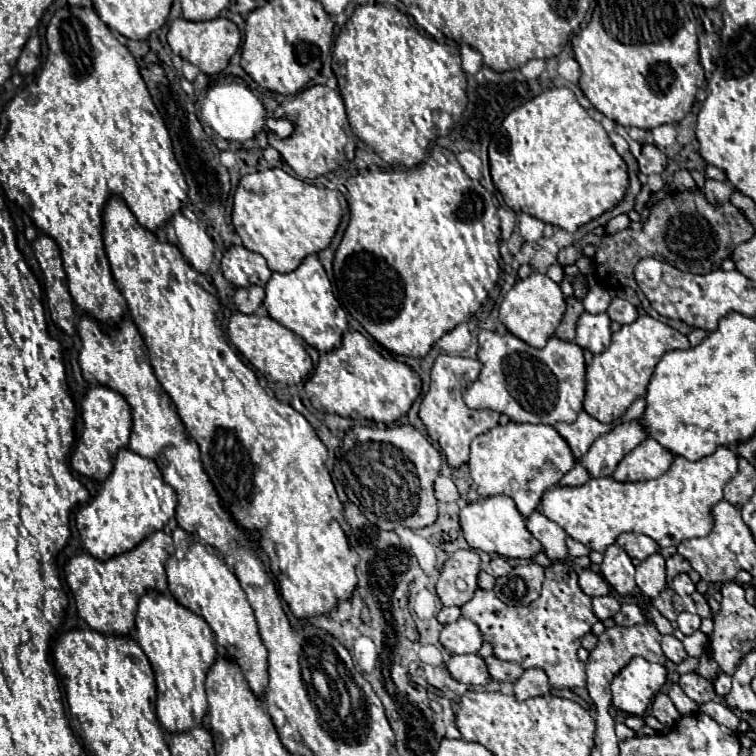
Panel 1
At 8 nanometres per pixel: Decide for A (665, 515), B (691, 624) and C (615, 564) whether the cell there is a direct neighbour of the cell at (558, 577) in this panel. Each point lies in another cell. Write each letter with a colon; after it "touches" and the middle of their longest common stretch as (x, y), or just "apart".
A: apart
B: apart
C: apart

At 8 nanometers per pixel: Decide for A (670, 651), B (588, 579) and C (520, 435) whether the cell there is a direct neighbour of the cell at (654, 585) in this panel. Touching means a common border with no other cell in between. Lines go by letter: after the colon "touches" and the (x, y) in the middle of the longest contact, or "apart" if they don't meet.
A: apart
B: apart
C: apart

